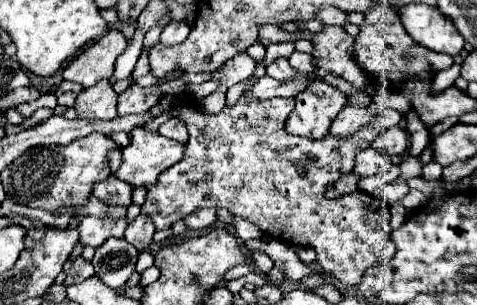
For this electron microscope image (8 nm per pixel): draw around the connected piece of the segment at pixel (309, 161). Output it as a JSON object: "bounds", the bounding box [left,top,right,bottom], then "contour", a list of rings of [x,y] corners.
{"bounds":[142,97,396,285],"contour":[[[244,97],[230,109],[224,107],[218,115],[202,113],[194,99],[192,105],[184,105],[184,109],[176,109],[176,115],[188,127],[188,143],[182,161],[166,169],[156,185],[148,187],[146,203],[142,205],[142,213],[146,213],[156,229],[168,229],[176,219],[192,213],[196,207],[224,207],[234,215],[240,215],[252,223],[256,223],[264,233],[290,241],[294,245],[312,247],[318,255],[318,263],[322,265],[326,275],[342,281],[344,285],[358,285],[366,269],[374,263],[388,261],[396,251],[390,239],[390,207],[386,201],[366,195],[364,191],[356,191],[352,195],[342,195],[336,199],[326,199],[324,191],[332,187],[342,173],[350,173],[354,167],[354,155],[362,147],[370,147],[378,137],[378,129],[362,127],[348,137],[326,137],[326,139],[304,139],[290,135],[286,131],[286,119],[294,109],[292,97],[274,97],[268,101],[246,101]]]}

